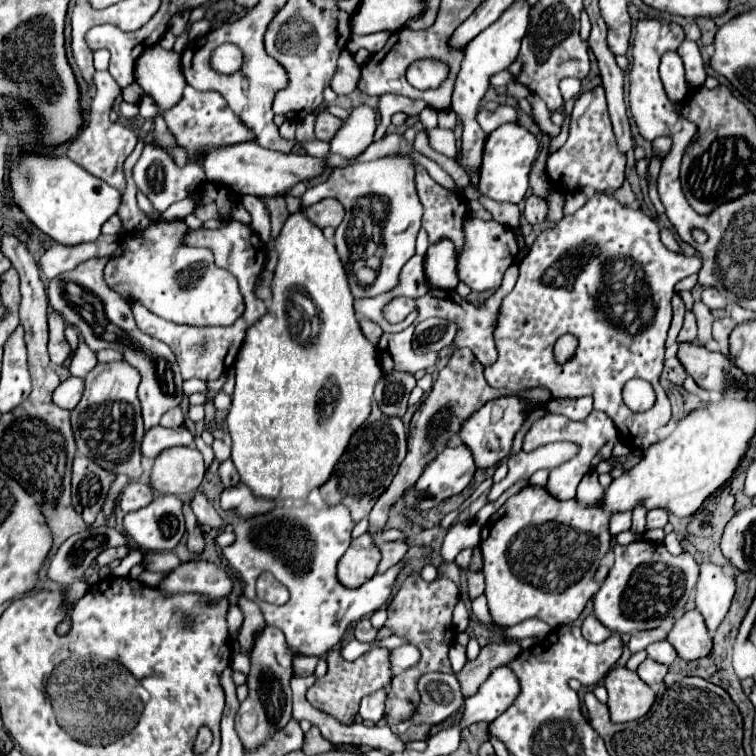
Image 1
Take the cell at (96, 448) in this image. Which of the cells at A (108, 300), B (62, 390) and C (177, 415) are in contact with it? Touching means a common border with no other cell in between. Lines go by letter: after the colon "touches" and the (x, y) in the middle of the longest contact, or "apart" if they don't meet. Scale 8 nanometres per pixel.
A: touches (137, 391)
B: touches (81, 397)
C: apart

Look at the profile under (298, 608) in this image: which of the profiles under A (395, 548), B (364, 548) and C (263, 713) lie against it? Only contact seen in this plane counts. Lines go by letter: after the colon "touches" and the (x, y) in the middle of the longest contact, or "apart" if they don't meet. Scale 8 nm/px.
A: touches (391, 567)
B: touches (337, 574)
C: touches (284, 636)

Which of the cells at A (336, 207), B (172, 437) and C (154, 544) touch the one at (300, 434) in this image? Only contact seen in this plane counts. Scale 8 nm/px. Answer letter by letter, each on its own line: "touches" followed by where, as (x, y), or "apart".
A: touches (311, 221)
B: apart
C: apart

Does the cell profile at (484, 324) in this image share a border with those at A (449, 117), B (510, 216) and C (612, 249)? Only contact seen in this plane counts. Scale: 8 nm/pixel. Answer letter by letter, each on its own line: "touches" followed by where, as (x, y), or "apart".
A: apart
B: apart
C: touches (498, 316)

